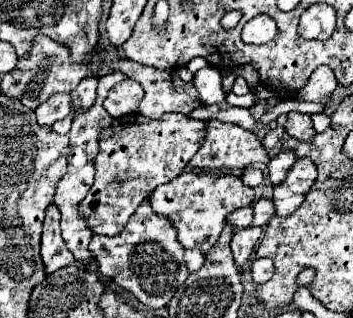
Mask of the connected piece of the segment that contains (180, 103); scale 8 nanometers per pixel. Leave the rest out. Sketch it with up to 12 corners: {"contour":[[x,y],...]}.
{"contour":[[114,57],[112,71],[136,79],[146,95],[138,113],[190,115],[200,107],[194,83],[176,69]]}

